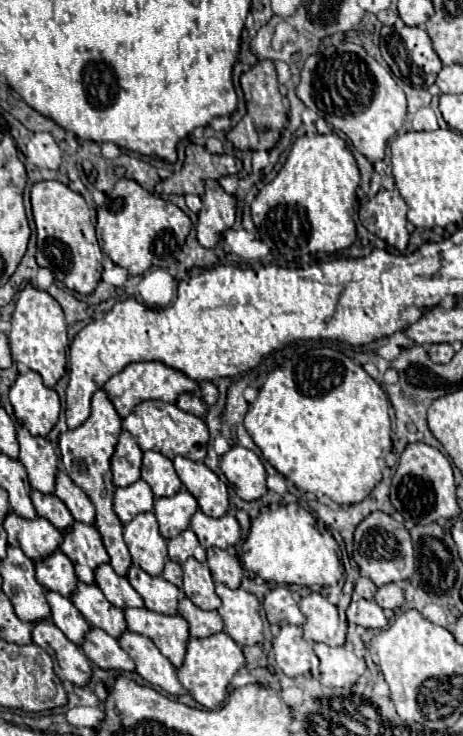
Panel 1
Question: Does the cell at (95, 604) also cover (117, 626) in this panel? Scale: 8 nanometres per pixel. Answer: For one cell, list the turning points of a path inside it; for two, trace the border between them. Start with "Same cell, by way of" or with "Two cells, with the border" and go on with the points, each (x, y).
Same cell, by way of (106, 618), (111, 630)

